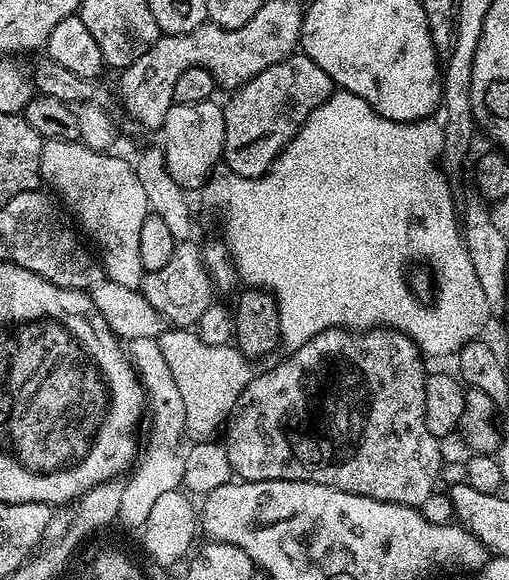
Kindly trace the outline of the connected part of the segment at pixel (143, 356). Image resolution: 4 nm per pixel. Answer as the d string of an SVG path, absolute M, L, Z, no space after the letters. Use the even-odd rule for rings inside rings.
M158 338L128 340L127 354L143 382L144 393L147 394L149 439L145 441L135 470L126 480L117 521L119 525L122 524L125 528L138 532L142 530L158 497L184 484L185 466L194 442L187 433L186 408L180 390L161 352Z

